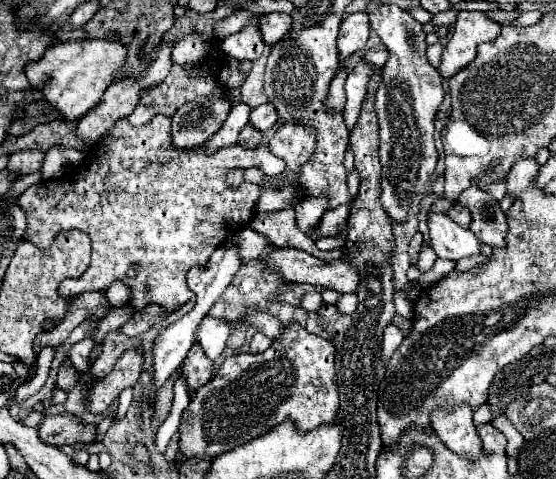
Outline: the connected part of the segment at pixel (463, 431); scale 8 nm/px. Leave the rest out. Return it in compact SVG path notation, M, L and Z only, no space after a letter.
M460 405L450 413L436 411L432 415L432 423L438 427L438 435L442 437L444 445L460 457L474 461L474 457L482 453L482 443L472 425L472 411L468 405Z

